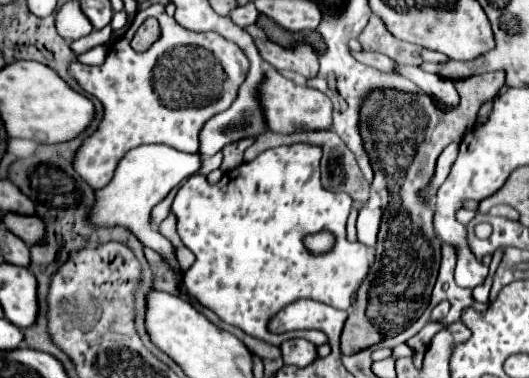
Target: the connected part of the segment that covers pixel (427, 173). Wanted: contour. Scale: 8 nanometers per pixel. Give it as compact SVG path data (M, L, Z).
M484 73L484 75L472 75L468 79L456 81L456 89L460 93L460 105L452 111L440 111L434 101L428 95L412 95L412 93L372 93L372 101L362 109L362 121L360 131L364 133L364 147L368 149L368 155L372 157L374 167L374 183L372 187L382 197L382 225L378 233L378 245L376 245L376 263L370 269L370 275L364 279L364 283L358 289L356 297L356 311L348 315L348 321L342 331L342 353L354 355L362 349L368 349L388 337L396 337L406 327L410 327L428 307L432 287L436 283L438 265L440 265L440 239L434 233L432 225L432 205L424 203L420 199L420 191L430 183L434 175L434 165L442 149L450 143L460 143L464 133L474 127L476 111L480 105L496 97L500 87L504 85L504 73Z

